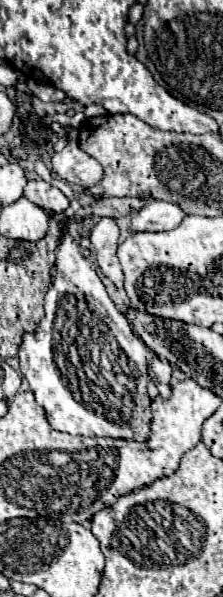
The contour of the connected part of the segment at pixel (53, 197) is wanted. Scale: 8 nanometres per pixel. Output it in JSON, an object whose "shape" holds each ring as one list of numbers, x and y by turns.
{"shape":[[30,180,24,188,24,196,30,198,34,204,44,208,46,212,64,212,68,208,68,198,44,180]]}

